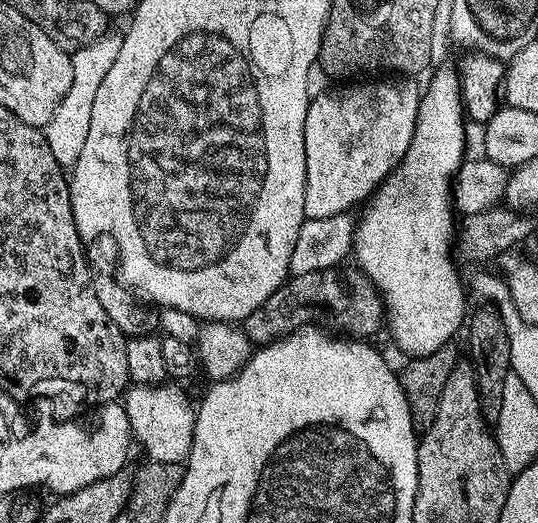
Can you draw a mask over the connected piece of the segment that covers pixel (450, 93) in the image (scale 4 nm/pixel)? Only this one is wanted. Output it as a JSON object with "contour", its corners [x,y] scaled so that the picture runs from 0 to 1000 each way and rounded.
{"contour":[[[846,138],[825,140],[805,151],[797,159],[796,170],[786,172],[777,205],[777,228],[770,243],[770,262],[762,266],[762,281],[755,296],[743,308],[743,319],[734,323],[719,342],[714,344],[712,356],[725,365],[704,367],[693,375],[693,380],[677,396],[677,409],[665,415],[658,430],[658,451],[654,455],[654,484],[662,491],[660,505],[667,516],[693,539],[706,570],[714,579],[714,597],[717,600],[717,629],[729,635],[729,652],[745,667],[747,673],[758,675],[760,685],[796,683],[807,671],[820,667],[823,660],[835,658],[842,650],[840,642],[855,629],[866,614],[862,602],[862,545],[855,539],[855,530],[848,524],[849,501],[844,497],[844,423],[840,430],[840,407],[844,409],[844,340],[855,327],[857,315],[862,314],[864,277],[868,273],[868,250],[864,247],[866,218],[862,214],[862,191],[855,185],[855,151]]]}

